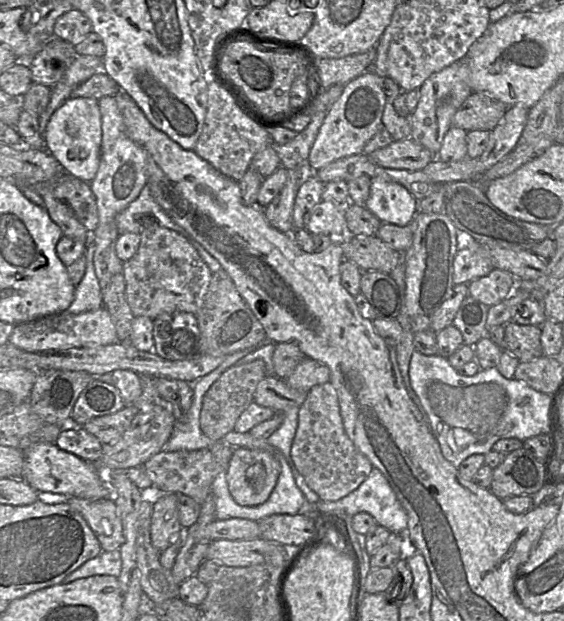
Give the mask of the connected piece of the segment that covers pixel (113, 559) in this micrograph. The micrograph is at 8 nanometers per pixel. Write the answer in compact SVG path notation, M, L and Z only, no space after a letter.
M119 549L102 551L98 556L86 561L78 569L69 574L63 583L71 583L81 578L94 575L111 575L118 577L122 569L122 560Z

